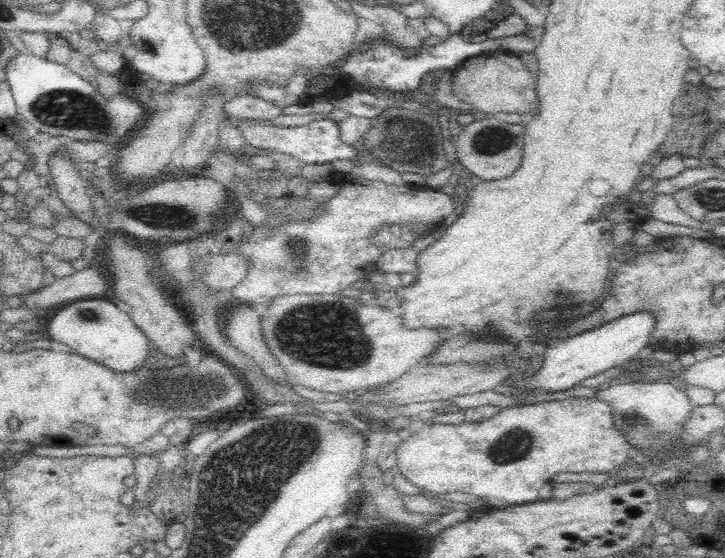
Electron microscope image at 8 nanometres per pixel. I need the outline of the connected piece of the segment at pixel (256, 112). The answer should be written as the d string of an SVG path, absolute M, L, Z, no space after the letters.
M250 94L232 97L225 101L223 108L225 120L269 121L280 114L282 110L278 106L273 106L266 99Z

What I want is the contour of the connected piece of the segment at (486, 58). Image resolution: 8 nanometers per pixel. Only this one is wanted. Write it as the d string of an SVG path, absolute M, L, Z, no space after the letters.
M511 51L483 52L460 64L453 78L453 94L470 107L488 116L498 113L516 113L524 118L539 108L535 93L535 77Z

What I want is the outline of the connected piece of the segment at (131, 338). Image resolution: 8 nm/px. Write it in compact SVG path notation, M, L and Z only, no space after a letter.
M92 297L62 304L62 308L50 316L48 332L52 338L67 345L70 351L96 360L111 370L126 372L148 366L144 364L148 358L148 340L128 318L126 310L120 308L120 302L112 306L102 298Z

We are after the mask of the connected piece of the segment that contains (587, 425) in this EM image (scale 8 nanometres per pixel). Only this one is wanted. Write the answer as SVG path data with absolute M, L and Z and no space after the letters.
M571 398L564 401L549 401L534 405L502 408L498 414L484 419L479 423L465 421L463 424L458 424L457 426L452 426L452 424L436 424L432 428L424 428L422 432L418 432L418 434L410 436L408 440L400 442L397 448L397 467L395 468L400 469L400 473L419 489L430 490L430 492L441 494L439 497L444 500L446 500L446 494L454 494L454 498L448 498L447 501L456 501L464 505L470 505L472 502L470 502L468 496L476 496L476 498L486 498L499 505L531 503L538 501L538 490L542 488L543 484L550 482L550 477L553 474L558 474L558 472L584 472L584 470L595 473L608 473L625 462L628 454L631 453L630 446L626 439L620 435L620 431L616 431L610 422L612 422L612 418L610 418L610 412L608 412L606 402L598 402L598 400Z

